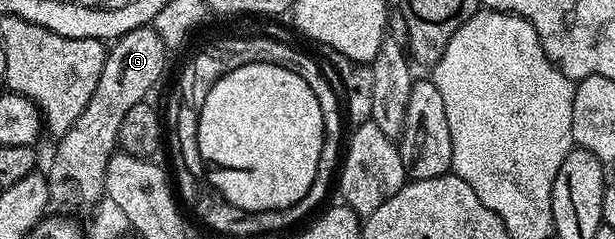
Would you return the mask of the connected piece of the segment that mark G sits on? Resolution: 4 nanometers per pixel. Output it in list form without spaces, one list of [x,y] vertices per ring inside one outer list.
[[[153,27],[128,31],[109,46],[106,62],[100,71],[100,83],[88,99],[88,107],[76,119],[76,123],[61,134],[54,162],[48,168],[50,205],[59,214],[75,215],[81,209],[93,210],[106,191],[106,168],[116,152],[118,131],[125,115],[136,104],[147,100],[146,92],[157,83],[166,69],[166,44]]]

